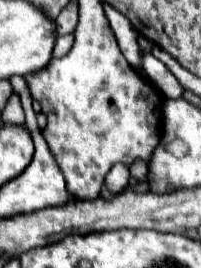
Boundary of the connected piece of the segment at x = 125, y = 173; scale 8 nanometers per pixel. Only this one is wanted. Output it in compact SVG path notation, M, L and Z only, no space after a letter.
M116 163L116 165L110 169L110 173L106 175L106 185L108 185L112 191L120 193L120 191L124 191L124 187L126 187L126 183L128 183L128 177L130 177L128 165Z

